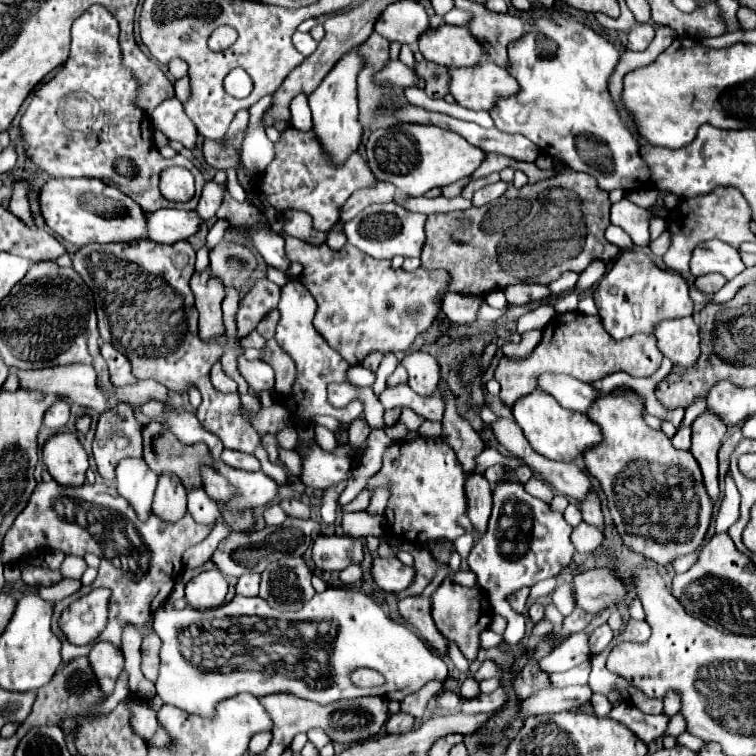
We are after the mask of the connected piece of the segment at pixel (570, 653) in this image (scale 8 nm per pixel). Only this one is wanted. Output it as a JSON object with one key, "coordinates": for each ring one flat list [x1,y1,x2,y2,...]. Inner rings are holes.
{"coordinates":[[603,609,603,611,599,613,599,617,597,617,585,631,569,635,569,637,567,637,563,643,559,643,547,657,543,657,543,659,539,661,541,669,547,671,547,673,569,671,569,669,573,669,573,667,581,665,583,661,589,661,589,647,587,647,589,633,591,633,595,627,607,623,607,619,609,619,609,611]]}

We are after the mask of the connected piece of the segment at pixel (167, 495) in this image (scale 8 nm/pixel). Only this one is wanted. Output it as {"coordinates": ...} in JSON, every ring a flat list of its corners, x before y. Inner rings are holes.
{"coordinates":[[171,473,161,475,153,501,153,513,169,523,179,521,187,513,187,491,177,479]]}

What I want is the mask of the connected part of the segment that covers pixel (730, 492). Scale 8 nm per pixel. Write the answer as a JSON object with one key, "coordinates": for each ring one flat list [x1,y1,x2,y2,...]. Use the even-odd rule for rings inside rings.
{"coordinates":[[727,475,725,479,725,497,721,501,717,519,715,519,715,529,719,531,727,531,733,523,737,523,739,517,739,491,733,483,733,479]]}

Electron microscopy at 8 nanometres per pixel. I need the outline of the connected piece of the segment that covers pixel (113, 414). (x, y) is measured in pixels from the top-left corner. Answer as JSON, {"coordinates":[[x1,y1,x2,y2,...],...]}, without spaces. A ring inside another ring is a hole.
{"coordinates":[[121,403,115,409,107,409,101,413,95,441,93,441,93,457,103,479,115,479,115,467,125,457,141,457,141,425,133,415,133,407]]}

